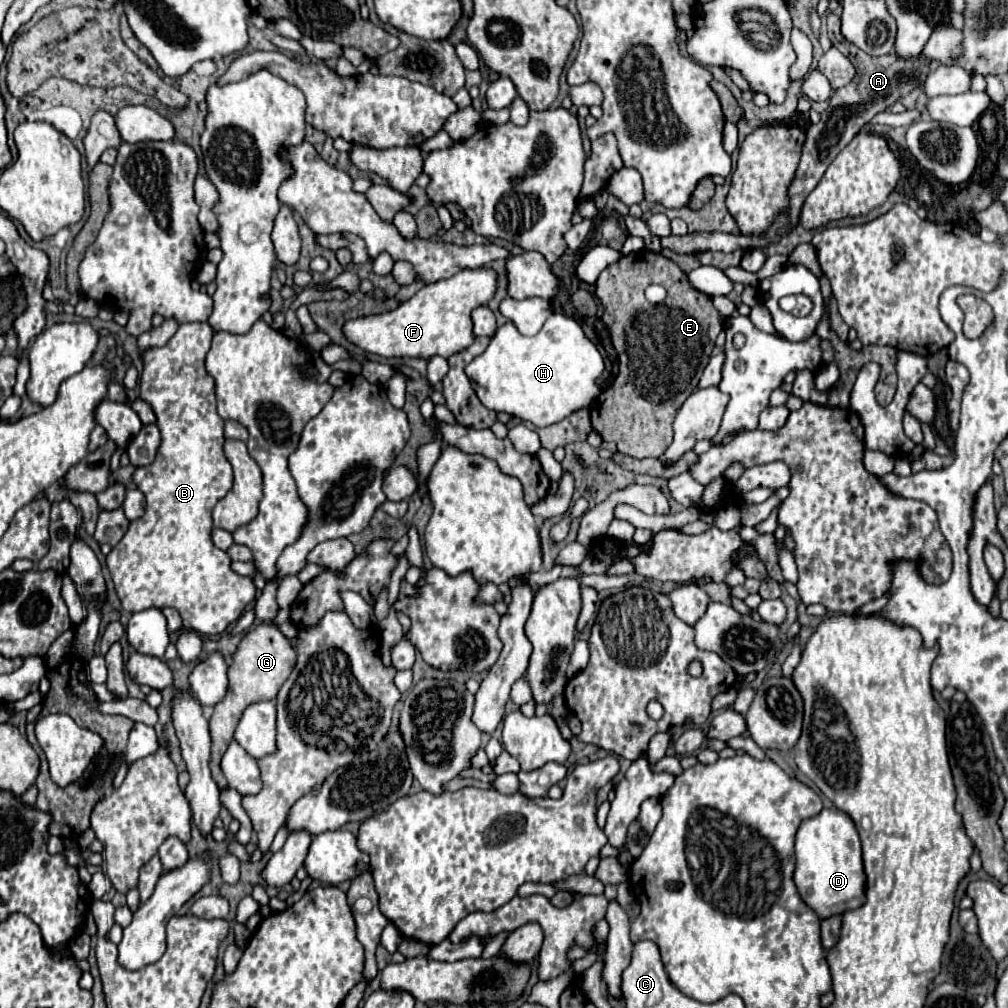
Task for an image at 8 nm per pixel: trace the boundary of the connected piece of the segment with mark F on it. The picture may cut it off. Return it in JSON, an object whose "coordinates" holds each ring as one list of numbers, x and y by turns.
{"coordinates":[[465,268,447,280,423,286,411,300,399,304,395,310,377,316,349,320,343,326,345,336,359,348,385,356,385,358,449,358,475,340,471,312,485,306,497,290,499,274,493,268]]}

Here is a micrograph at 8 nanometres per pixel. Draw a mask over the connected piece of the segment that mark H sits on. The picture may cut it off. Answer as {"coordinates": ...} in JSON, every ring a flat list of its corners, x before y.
{"coordinates":[[551,314,543,330,535,336,523,336,513,322,499,326,487,350,465,368,479,400,487,408,495,412,507,412,509,416,517,416,521,420,533,422,539,428,561,422,565,416,581,408,589,408,591,402,601,392,601,388,597,386,597,378,601,376,603,370,605,370,603,356,599,354,595,344,585,336,581,324,577,324,573,318,563,314]]}

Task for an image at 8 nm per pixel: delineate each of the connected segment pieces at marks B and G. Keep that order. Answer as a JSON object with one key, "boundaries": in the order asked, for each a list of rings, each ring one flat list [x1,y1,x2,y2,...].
{"boundaries":[[[185,322,175,336,159,348,143,352,141,400,145,400,155,416,161,432,161,446,153,464,137,468,133,482,145,494,145,514,129,524,127,534,111,548,105,562,111,578,115,576,115,590,125,612,141,612,145,608,175,608,183,618,183,628,195,630,201,636,223,634,227,624,235,622,243,610,255,600,255,584,231,568,227,552,215,548,211,540,213,520,211,510,233,486,233,470,223,454,223,418,215,408,215,382,205,370,205,354,211,346,213,328,207,322]],[[259,624,255,630,247,632,233,654,233,662,229,666,229,690,227,696,213,708,213,716,209,720,209,730,211,730,211,772,215,782,219,784,221,790,227,788,227,780,219,768,221,756,225,754,225,748,233,740,233,732,241,720,243,710,249,704,261,702,261,700,273,700,281,688,281,684,289,678,289,672,293,670,297,660,295,648,291,642,279,632,277,626,273,624]]]}

